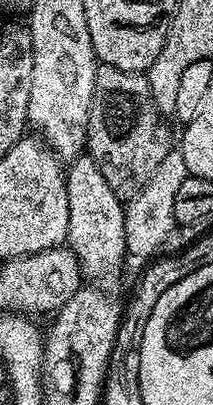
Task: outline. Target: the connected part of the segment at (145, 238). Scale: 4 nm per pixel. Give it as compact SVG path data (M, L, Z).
M173 161L162 162L157 165L156 172L146 183L141 193L124 204L124 225L126 260L123 262L121 270L121 280L127 289L134 288L139 283L140 276L146 264L151 261L161 250L161 245L177 229L175 218L173 217L173 201L176 200L176 193L181 189L181 184L190 175L185 162Z

